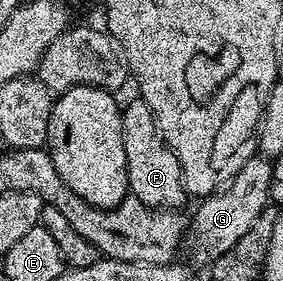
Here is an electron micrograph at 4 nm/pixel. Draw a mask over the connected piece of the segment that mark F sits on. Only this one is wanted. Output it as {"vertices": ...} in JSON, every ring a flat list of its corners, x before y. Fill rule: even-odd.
{"vertices":[[135,100,121,107,122,139,124,140,124,156,128,172,129,193,139,198,144,204,153,206,155,210,172,210,181,207,181,202,188,198,186,186,182,183,182,165,178,157,170,151,169,146,158,133,158,125,154,123,154,113,148,104]]}

